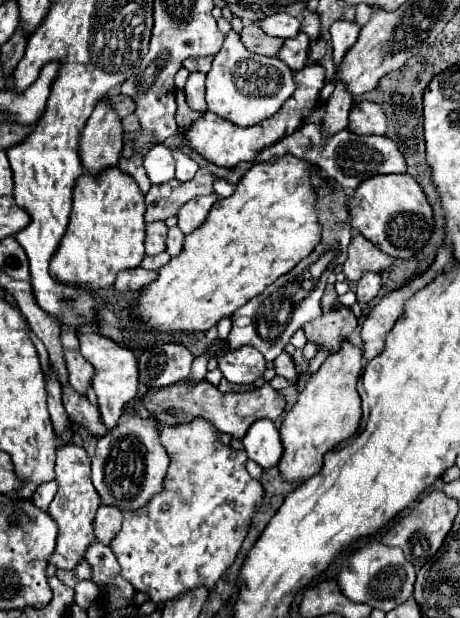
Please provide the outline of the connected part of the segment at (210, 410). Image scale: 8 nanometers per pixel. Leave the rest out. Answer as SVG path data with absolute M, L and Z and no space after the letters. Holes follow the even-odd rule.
M206 380L198 382L198 384L172 384L172 386L166 386L166 388L150 388L142 402L146 404L146 408L160 420L160 422L166 422L166 424L188 424L192 422L194 418L202 418L206 422L210 422L218 432L224 432L224 434L230 434L232 438L244 438L246 430L250 428L252 422L260 420L260 418L268 418L268 420L276 420L282 412L284 412L284 406L286 406L286 400L284 396L274 390L268 382L256 390L250 390L250 392L228 392L228 394L222 394L216 386L208 384ZM164 408L174 408L178 414L176 416L170 416L170 414L164 414L162 410Z

